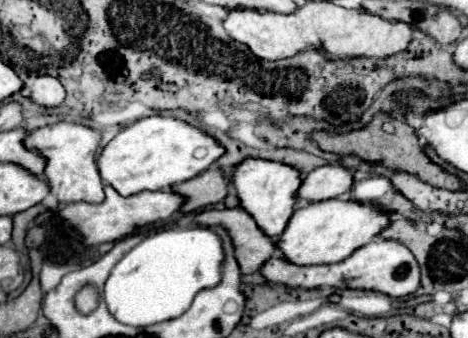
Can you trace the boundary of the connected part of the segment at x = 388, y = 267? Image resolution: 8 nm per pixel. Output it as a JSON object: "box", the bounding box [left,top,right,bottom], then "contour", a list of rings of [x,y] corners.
{"box":[261,241,419,297],"contour":[[[371,241],[347,259],[333,263],[333,265],[309,265],[309,267],[299,267],[283,257],[273,257],[265,267],[261,267],[261,275],[269,283],[281,283],[287,287],[301,287],[301,289],[315,289],[315,287],[337,287],[337,289],[369,289],[369,291],[379,291],[389,297],[405,297],[415,293],[419,287],[419,265],[413,257],[413,253],[397,241]]]}

